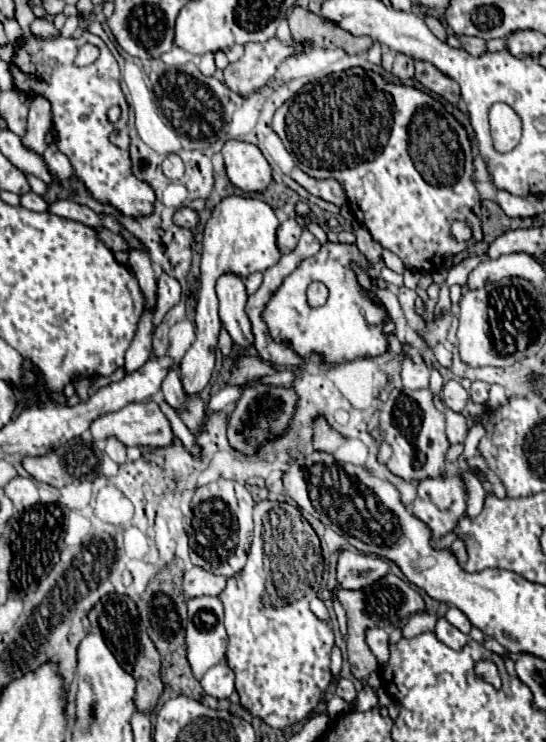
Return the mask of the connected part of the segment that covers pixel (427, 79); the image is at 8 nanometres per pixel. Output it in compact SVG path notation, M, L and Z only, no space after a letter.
M414 60L416 64L416 74L414 78L428 90L432 90L434 94L442 96L444 100L448 100L450 104L458 106L460 102L460 86L446 76L444 72L440 72L436 66L432 66L430 62L422 62L422 60Z

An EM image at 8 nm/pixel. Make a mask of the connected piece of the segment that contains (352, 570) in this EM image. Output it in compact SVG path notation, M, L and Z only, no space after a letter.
M342 550L338 556L336 572L338 572L338 584L342 588L358 590L370 586L372 582L388 574L388 564L378 556Z

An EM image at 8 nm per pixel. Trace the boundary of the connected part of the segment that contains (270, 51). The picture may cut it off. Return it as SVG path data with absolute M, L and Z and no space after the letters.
M278 38L264 44L246 44L242 60L224 68L226 86L242 96L250 96L262 88L274 76L280 62L294 52L292 46L284 46Z

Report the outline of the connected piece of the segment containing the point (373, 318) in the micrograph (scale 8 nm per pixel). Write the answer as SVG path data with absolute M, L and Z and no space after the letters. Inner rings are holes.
M326 242L318 250L318 254L302 260L298 268L284 278L284 282L278 286L278 290L270 296L270 300L264 306L262 320L268 326L268 334L276 342L288 342L290 348L298 354L298 336L314 336L316 332L316 314L326 312L354 312L364 318L368 326L384 324L388 320L386 306L376 298L372 290L366 290L356 280L356 274L352 270L352 264L360 266L362 272L366 272L366 266L372 266L366 256L356 248L356 244L340 244L340 242ZM312 282L322 282L328 288L328 302L320 308L310 308L306 302L306 288Z

